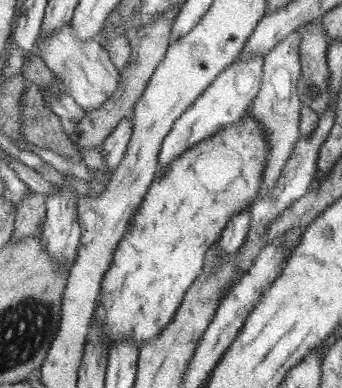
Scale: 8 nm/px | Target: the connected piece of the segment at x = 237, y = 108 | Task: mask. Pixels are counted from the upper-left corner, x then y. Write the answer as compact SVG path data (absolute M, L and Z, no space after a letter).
M255 55L247 57L243 61L238 59L233 62L221 75L209 86L197 100L189 107L175 123L173 130L166 136L162 143L160 155L158 155L158 167L162 169L174 159L178 158L184 151L190 149L190 146L201 142L202 140L215 135L218 131L230 123L240 120L254 103L258 93L261 92L263 83L263 67L265 65L265 56Z

